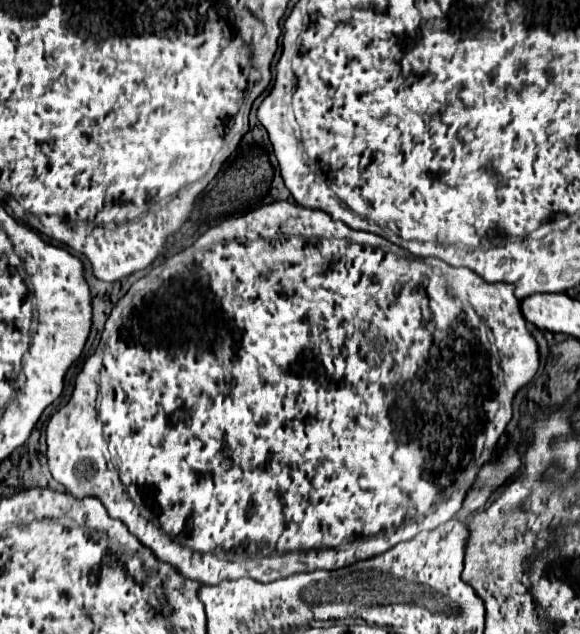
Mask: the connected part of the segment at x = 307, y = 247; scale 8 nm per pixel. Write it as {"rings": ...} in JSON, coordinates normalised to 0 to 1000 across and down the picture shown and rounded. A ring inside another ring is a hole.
{"rings":[[[471,319],[457,322],[436,334],[426,334],[419,341],[402,341],[381,350],[378,356],[360,360],[353,369],[347,369],[336,385],[326,391],[291,404],[278,420],[264,423],[267,429],[257,429],[243,442],[236,442],[222,461],[198,479],[195,492],[184,502],[178,530],[174,530],[174,587],[171,587],[171,549],[167,555],[150,568],[150,577],[136,587],[129,599],[129,615],[122,621],[122,631],[84,659],[81,669],[81,722],[84,722],[84,741],[98,760],[105,760],[126,782],[143,785],[143,782],[164,782],[178,792],[191,817],[209,820],[222,839],[253,864],[267,871],[267,877],[281,886],[298,890],[316,909],[343,915],[350,921],[378,921],[384,915],[412,915],[412,912],[436,912],[447,918],[467,918],[478,912],[502,909],[509,902],[536,902],[536,899],[584,899],[595,893],[605,893],[612,886],[643,880],[650,874],[667,871],[691,852],[709,852],[716,842],[726,836],[743,836],[753,833],[757,826],[774,823],[795,801],[798,785],[805,773],[812,770],[826,738],[847,726],[850,710],[860,697],[860,688],[871,681],[871,672],[878,669],[884,656],[884,628],[888,621],[909,609],[926,580],[929,580],[929,552],[926,543],[909,521],[905,502],[895,486],[895,473],[884,464],[884,451],[871,445],[843,448],[829,442],[819,429],[809,423],[781,423],[752,407],[726,407],[709,404],[705,397],[678,388],[671,379],[660,379],[650,369],[640,366],[619,366],[605,363],[591,350],[574,350],[567,338],[553,331],[533,331],[516,322],[498,322],[498,319]],[[647,379],[660,382],[660,388],[647,385]],[[757,539],[767,539],[767,552],[757,552]]]}

